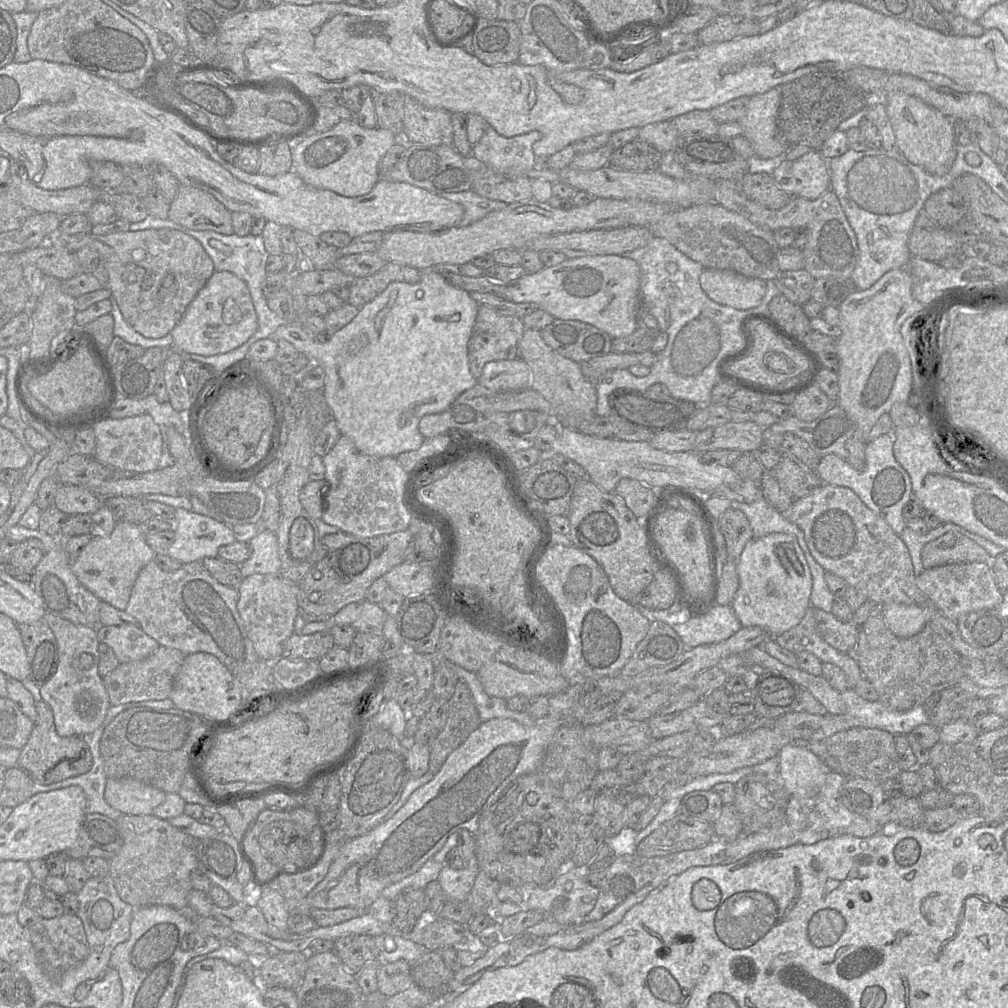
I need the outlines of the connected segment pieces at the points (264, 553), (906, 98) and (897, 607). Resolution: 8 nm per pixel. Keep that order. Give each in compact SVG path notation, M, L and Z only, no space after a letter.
M262 528L248 544L250 556L239 565L244 578L253 574L277 575L280 573L278 542L273 532Z
M899 91L885 95L885 106L900 152L930 174L946 174L956 158L953 119L920 98Z
M889 602L880 606L880 611L888 628L900 638L909 638L918 634L932 618L932 603L930 607L920 605L907 605Z

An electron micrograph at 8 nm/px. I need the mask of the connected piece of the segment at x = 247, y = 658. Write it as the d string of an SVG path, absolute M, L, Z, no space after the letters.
M152 560L140 571L125 611L133 616L142 630L160 646L180 650L185 655L197 652L212 654L238 680L241 667L260 660L238 613L238 598L237 589L219 583L199 561L183 564L180 569L173 572L165 572Z

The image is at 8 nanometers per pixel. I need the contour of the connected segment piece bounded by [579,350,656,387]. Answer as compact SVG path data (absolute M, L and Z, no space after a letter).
M651 350L642 353L610 352L579 364L585 379L595 387L608 372L628 369L631 366L651 367L655 359L656 354Z

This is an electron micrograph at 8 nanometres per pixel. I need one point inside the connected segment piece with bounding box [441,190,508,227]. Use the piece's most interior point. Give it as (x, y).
(476, 207)

